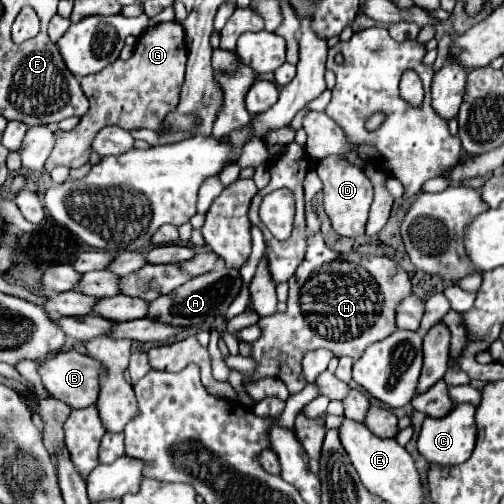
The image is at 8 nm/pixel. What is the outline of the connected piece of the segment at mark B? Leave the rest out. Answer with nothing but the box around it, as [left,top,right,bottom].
[40,351,104,409]

